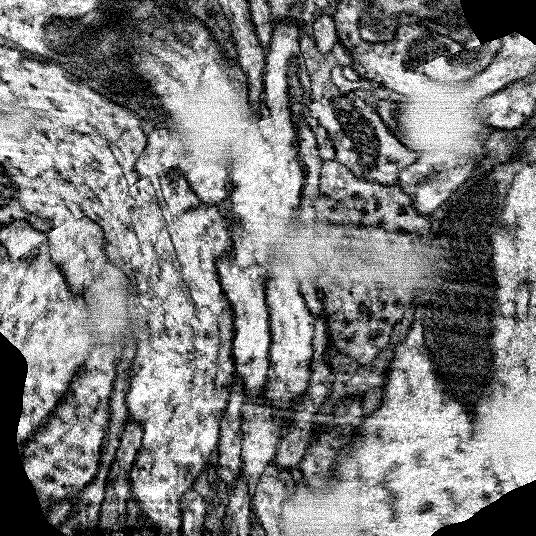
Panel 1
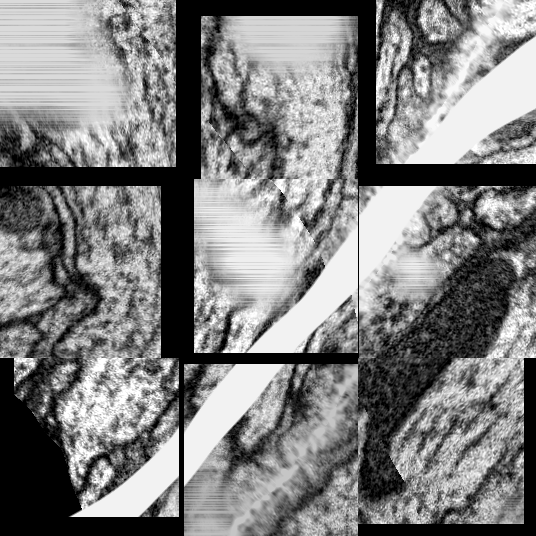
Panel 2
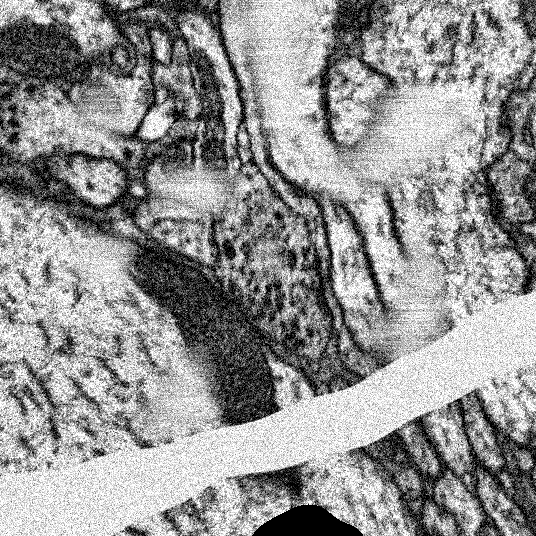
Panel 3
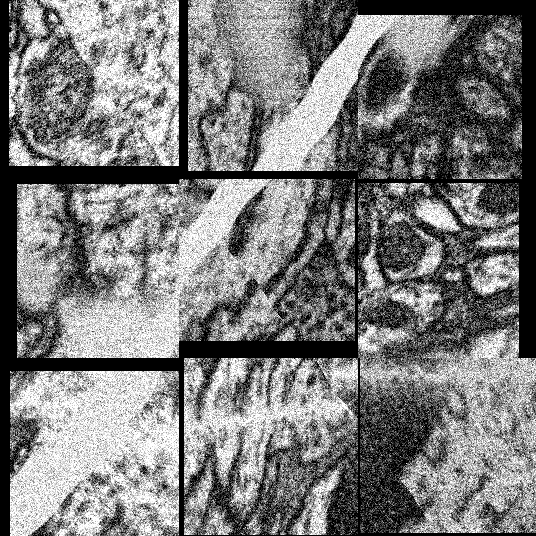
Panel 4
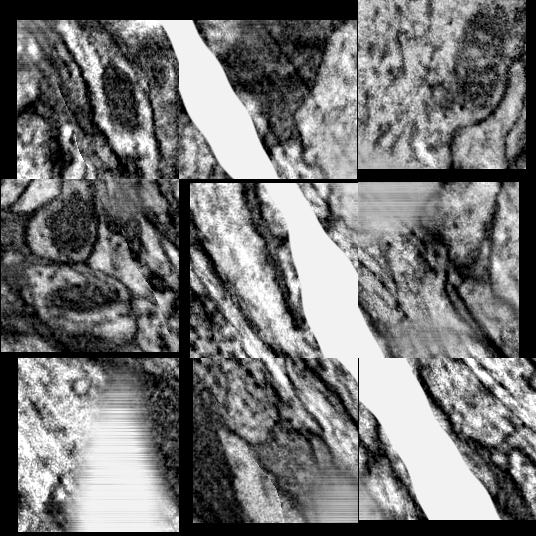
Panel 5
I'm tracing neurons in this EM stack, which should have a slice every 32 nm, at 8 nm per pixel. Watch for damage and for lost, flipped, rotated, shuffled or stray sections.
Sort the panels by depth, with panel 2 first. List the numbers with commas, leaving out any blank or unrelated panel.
2, 3, 1, 4, 5

